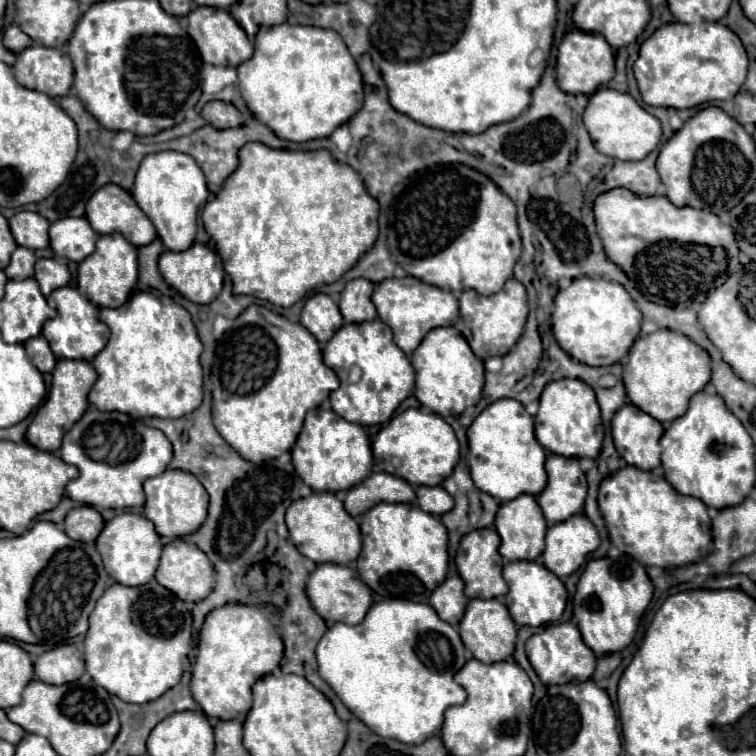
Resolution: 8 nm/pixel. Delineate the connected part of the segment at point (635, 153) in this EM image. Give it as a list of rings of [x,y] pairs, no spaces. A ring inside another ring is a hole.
[[[599,89],[589,97],[589,105],[583,113],[583,123],[597,151],[623,161],[645,159],[659,145],[661,139],[659,119],[649,115],[631,95],[619,93],[615,89]]]

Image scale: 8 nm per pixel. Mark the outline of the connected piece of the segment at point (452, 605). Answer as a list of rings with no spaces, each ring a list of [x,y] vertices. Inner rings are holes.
[[[447,577],[429,597],[431,607],[437,611],[437,615],[447,621],[449,625],[457,627],[463,611],[465,611],[465,595],[463,595],[463,581],[461,577]]]

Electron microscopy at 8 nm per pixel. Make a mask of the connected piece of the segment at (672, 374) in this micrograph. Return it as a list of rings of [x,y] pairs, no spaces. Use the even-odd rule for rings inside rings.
[[[659,329],[647,337],[639,337],[623,365],[623,383],[627,397],[635,407],[665,423],[681,417],[689,407],[689,399],[701,391],[711,379],[711,361],[705,349],[689,337],[671,329]]]

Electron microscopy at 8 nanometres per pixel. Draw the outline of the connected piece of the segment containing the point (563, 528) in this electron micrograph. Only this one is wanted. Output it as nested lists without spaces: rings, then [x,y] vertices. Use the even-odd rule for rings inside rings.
[[[577,513],[547,529],[545,551],[541,555],[543,565],[557,577],[567,577],[575,573],[597,547],[599,533],[595,525],[583,513]]]

